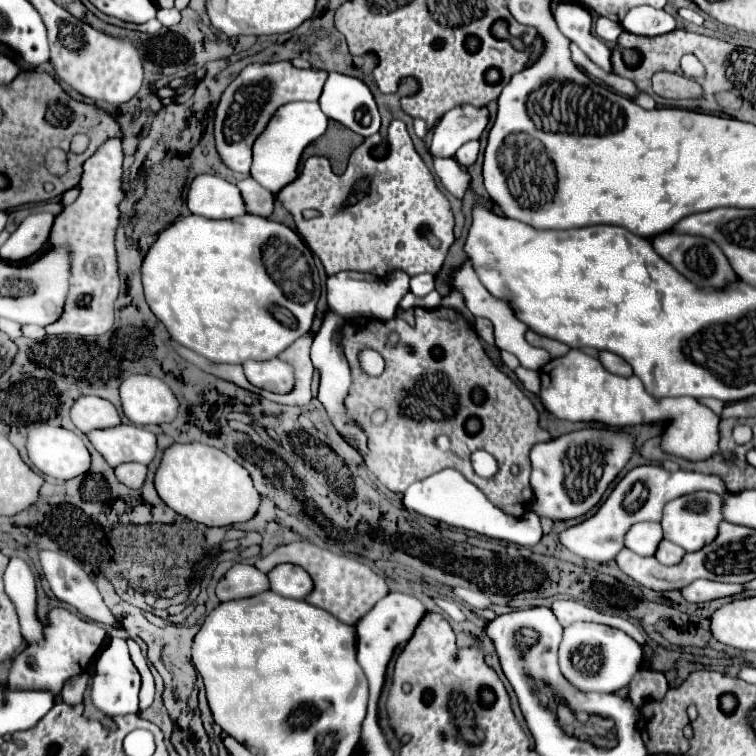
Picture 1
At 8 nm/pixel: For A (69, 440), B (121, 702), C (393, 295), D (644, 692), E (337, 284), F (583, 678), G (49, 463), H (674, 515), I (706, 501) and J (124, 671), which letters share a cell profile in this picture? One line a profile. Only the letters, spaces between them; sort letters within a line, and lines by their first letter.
A G
B J
C E
D
F
H I

